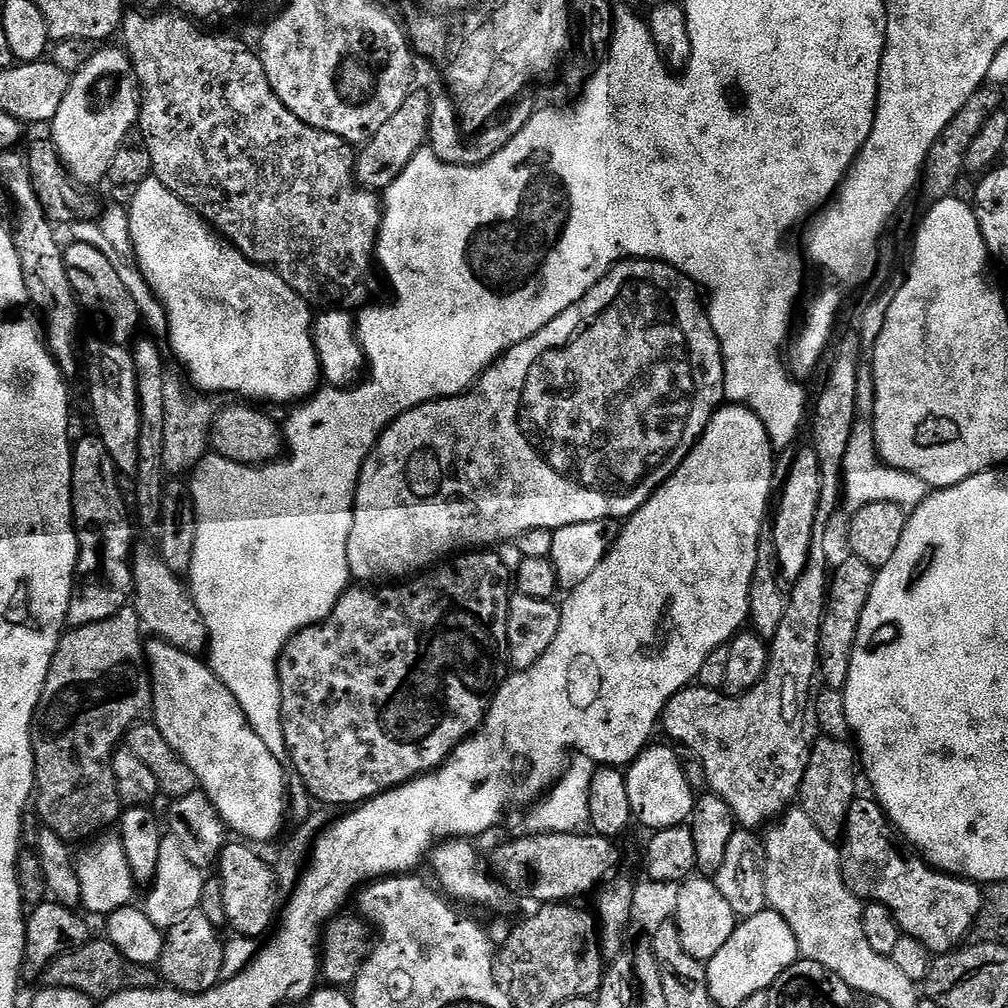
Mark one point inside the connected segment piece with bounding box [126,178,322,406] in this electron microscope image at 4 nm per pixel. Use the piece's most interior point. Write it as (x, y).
(235, 325)

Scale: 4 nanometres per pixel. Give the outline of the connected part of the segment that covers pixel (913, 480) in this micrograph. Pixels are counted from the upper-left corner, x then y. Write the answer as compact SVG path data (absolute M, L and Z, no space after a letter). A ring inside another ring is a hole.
M866 418L857 419L851 432L850 445L847 447L843 462L842 498L847 511L858 511L870 502L892 502L906 514L910 514L925 501L932 491L929 484L917 475L900 471L880 462L877 454L876 439L873 436L871 421Z

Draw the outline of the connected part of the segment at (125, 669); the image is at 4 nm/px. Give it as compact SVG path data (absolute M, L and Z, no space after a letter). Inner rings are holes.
M125 606L102 622L72 628L61 635L32 720L36 759L34 808L40 811L45 829L67 842L87 841L119 821L122 805L112 773L112 756L129 730L149 715L151 706L152 678L146 667L146 640L135 607Z

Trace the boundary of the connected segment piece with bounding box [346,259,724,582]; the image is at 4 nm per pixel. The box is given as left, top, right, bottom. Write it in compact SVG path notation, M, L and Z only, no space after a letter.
M622 260L609 268L608 273L577 304L570 306L570 310L558 314L554 322L538 330L538 334L526 338L526 342L509 348L486 369L469 391L444 400L431 400L429 404L403 412L380 435L364 469L360 471L356 505L352 508L350 542L346 546L351 579L356 582L388 582L393 578L408 578L439 565L453 554L515 541L517 536L531 528L555 530L578 522L619 521L634 515L652 493L675 474L676 467L688 457L724 400L724 359L720 343L712 323L708 321L705 305L702 300L700 304L696 292L698 288L693 281L661 260Z

